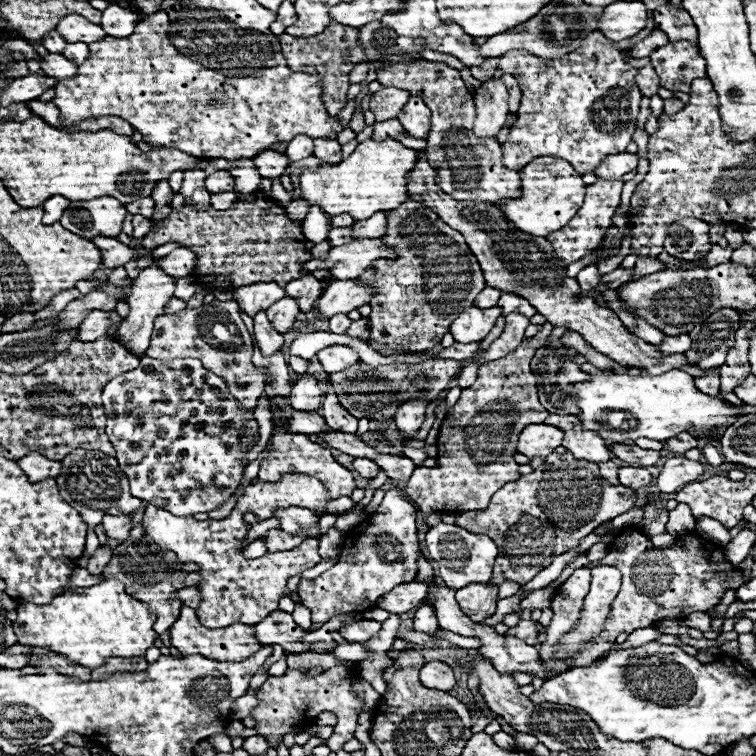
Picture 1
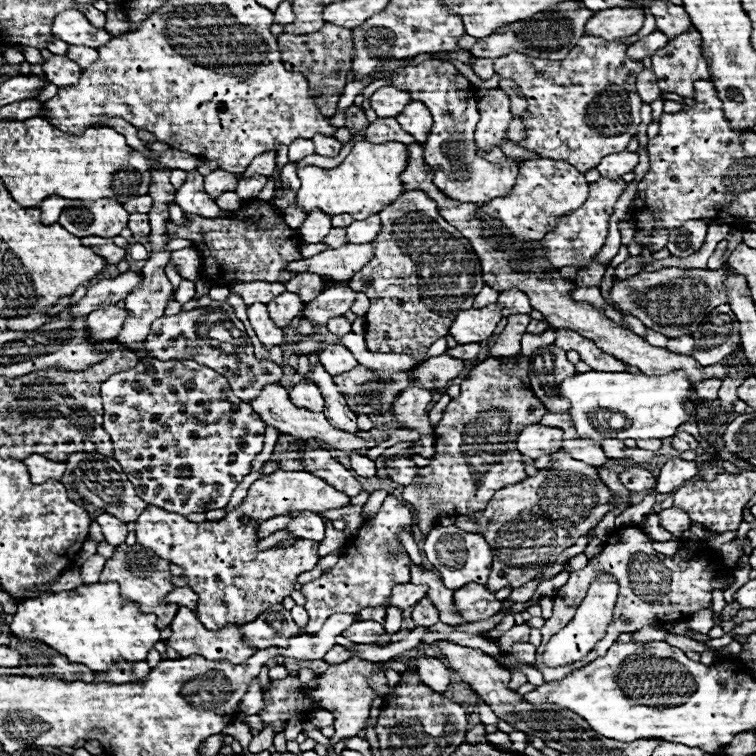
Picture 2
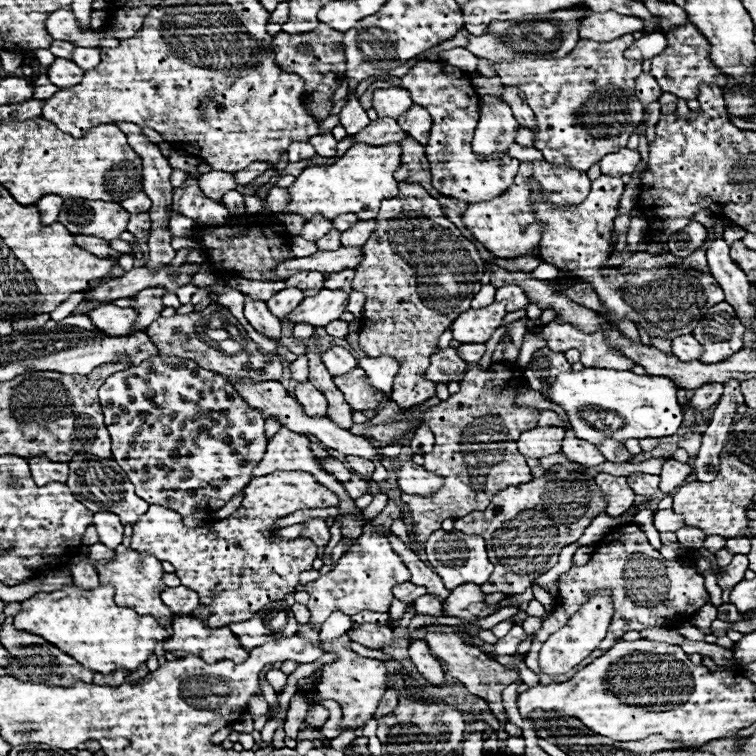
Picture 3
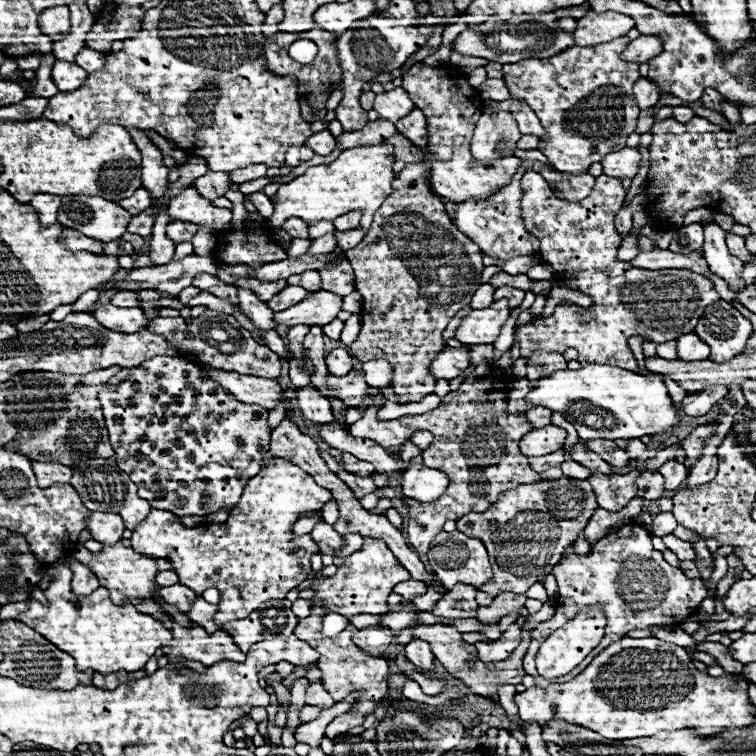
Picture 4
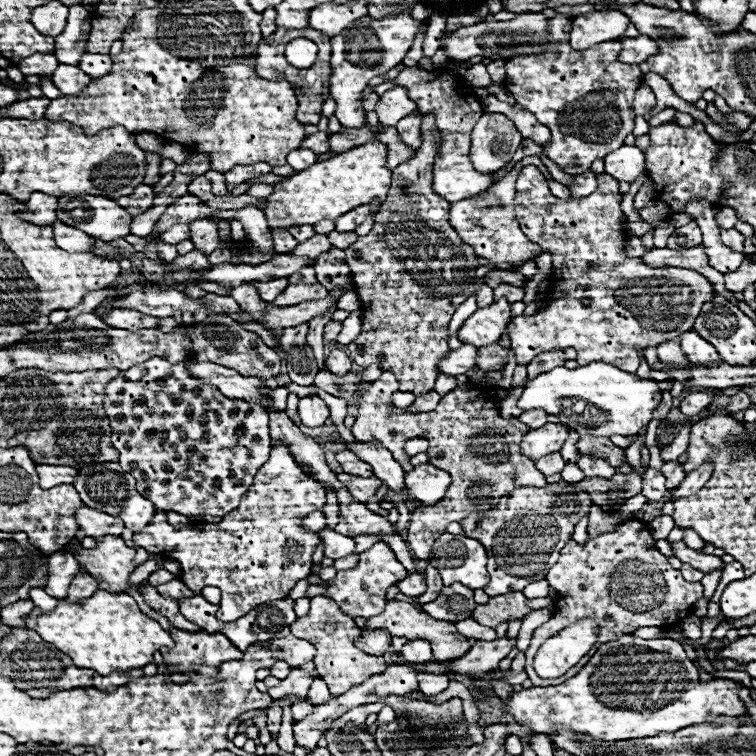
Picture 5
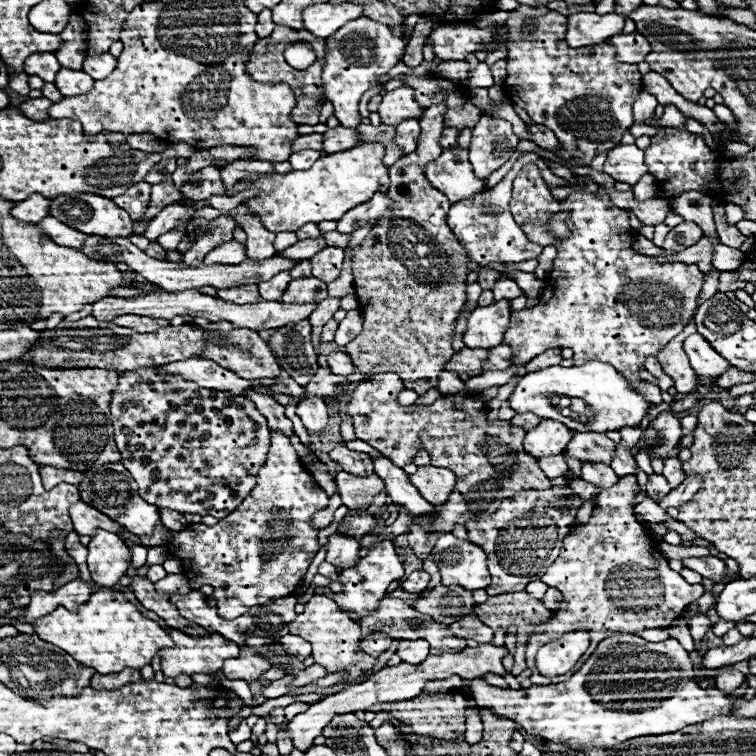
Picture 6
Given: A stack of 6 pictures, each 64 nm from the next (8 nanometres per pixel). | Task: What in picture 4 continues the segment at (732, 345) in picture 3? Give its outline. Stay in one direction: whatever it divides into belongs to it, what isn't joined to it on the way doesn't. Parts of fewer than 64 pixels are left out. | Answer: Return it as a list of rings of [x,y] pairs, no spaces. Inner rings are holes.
[[[718,300],[704,310],[694,334],[710,346],[710,360],[728,362],[746,350],[748,328],[752,330],[748,318],[744,318],[730,302]]]

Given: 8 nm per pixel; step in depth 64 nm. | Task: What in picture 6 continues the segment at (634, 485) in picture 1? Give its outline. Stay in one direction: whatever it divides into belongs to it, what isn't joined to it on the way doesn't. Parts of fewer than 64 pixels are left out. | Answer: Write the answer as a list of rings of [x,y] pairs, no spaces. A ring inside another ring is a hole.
[[[652,474],[652,476],[648,478],[648,484],[644,486],[644,492],[646,492],[652,500],[656,500],[656,502],[660,502],[664,496],[668,496],[670,490],[672,490],[672,488],[668,486],[666,478],[664,478],[664,476],[658,476],[658,474]]]

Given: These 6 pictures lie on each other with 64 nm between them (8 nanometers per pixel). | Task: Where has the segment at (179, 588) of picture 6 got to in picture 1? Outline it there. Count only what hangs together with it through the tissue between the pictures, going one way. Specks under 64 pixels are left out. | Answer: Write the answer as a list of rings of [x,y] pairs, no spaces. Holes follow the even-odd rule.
[[[182,588],[176,592],[178,600],[184,602],[184,606],[190,606],[190,608],[196,608],[198,602],[200,602],[200,592],[196,588]]]

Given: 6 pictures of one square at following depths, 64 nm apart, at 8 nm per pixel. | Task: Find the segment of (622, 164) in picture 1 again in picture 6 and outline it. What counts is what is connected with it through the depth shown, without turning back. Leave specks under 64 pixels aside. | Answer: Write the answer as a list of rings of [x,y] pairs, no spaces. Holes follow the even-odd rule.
[[[620,144],[608,152],[604,172],[610,174],[616,182],[626,182],[634,186],[644,174],[648,174],[648,166],[644,164],[644,150],[636,144]]]

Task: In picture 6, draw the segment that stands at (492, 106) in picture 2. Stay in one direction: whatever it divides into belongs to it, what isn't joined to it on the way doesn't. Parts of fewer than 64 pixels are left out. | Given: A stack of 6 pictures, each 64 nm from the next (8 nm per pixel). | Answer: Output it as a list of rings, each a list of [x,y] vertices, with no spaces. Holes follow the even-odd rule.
[[[484,116],[474,126],[470,142],[470,162],[478,178],[486,180],[514,154],[518,138],[512,134],[510,126],[510,122],[504,122],[500,118]]]

